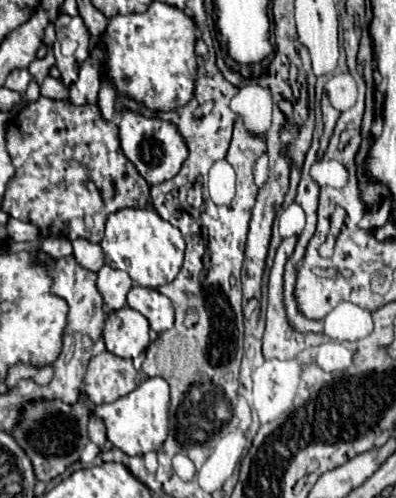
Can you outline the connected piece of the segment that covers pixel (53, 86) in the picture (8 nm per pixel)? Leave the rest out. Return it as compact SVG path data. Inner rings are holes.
M47 77L43 83L41 83L41 95L43 97L49 97L49 99L55 99L55 101L67 101L69 97L69 91L53 77Z

